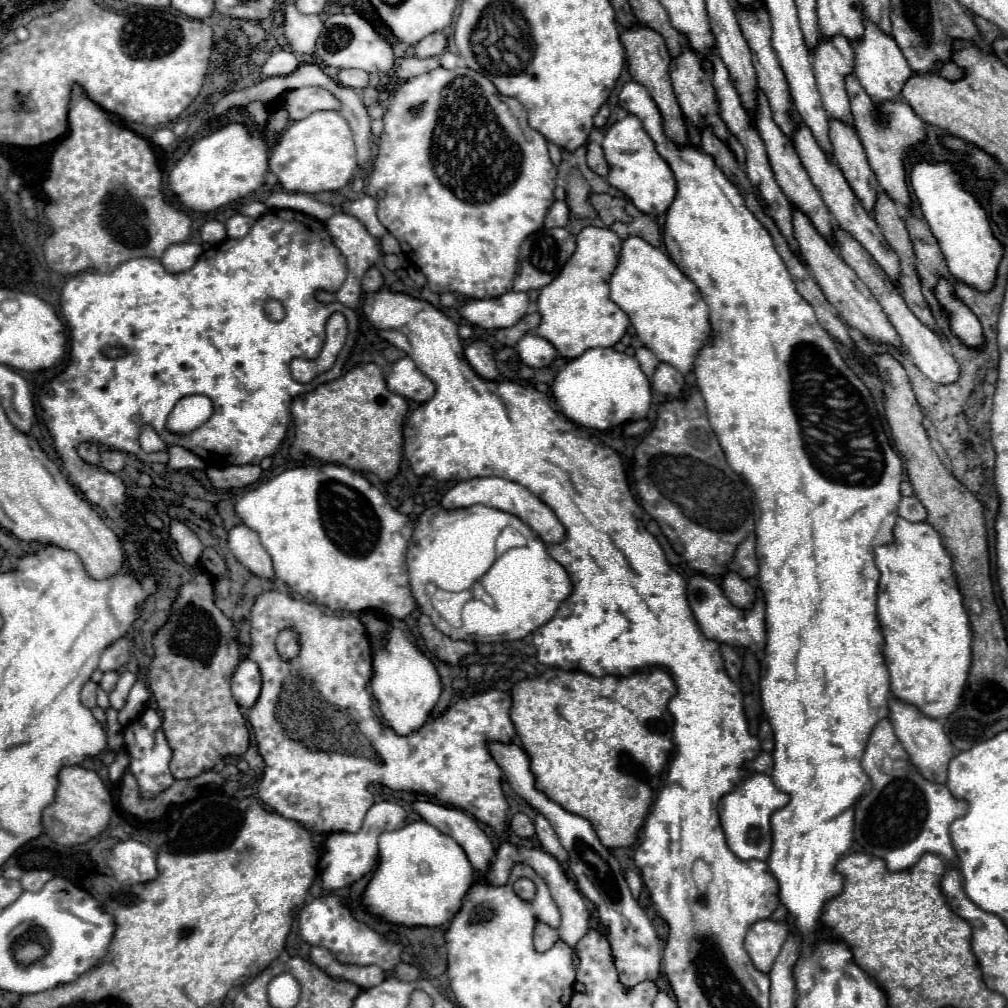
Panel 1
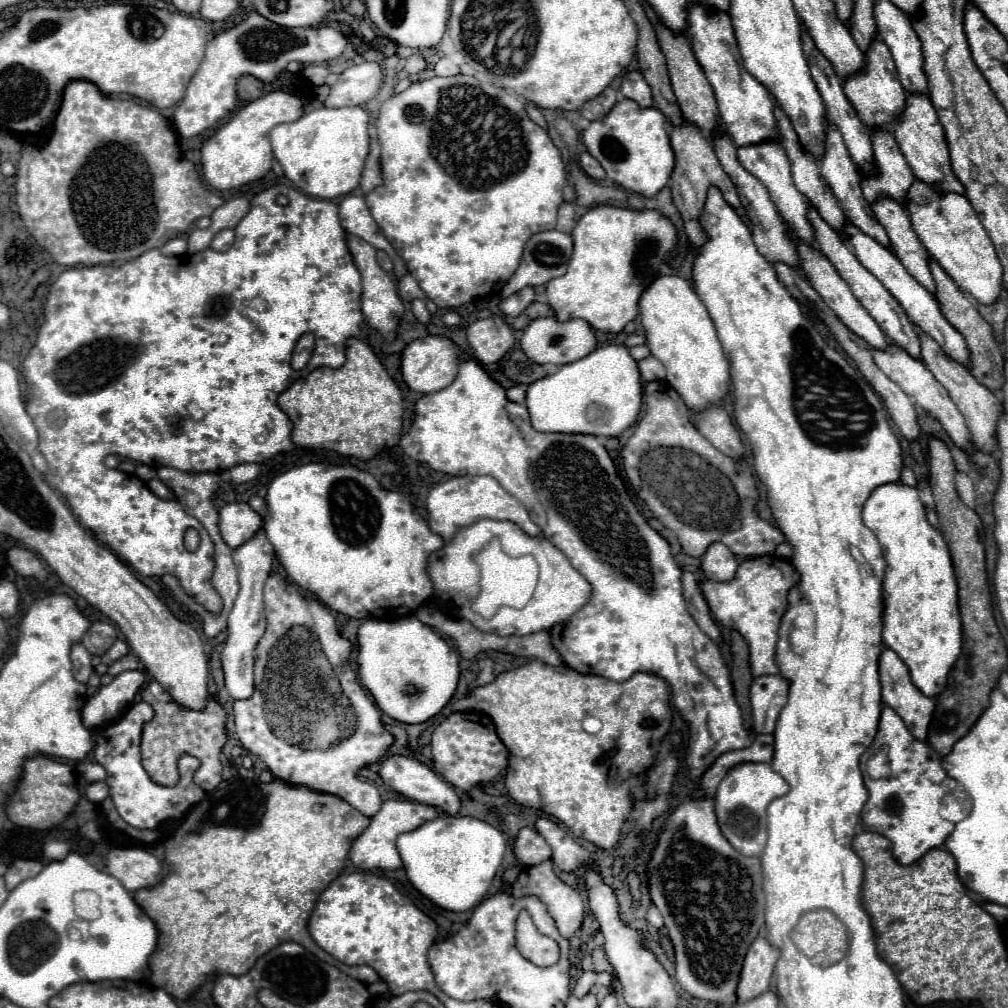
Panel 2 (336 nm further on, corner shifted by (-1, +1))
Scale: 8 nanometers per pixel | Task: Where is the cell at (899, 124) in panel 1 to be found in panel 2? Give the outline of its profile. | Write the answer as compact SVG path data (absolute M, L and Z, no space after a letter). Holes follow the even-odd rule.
M915 179L907 191L905 209L911 217L911 225L919 241L931 253L931 257L947 271L947 275L953 277L957 285L963 291L971 293L973 299L977 299L979 303L995 303L1001 291L1003 267L997 259L987 231L983 229L967 197L959 193L939 191L937 187Z

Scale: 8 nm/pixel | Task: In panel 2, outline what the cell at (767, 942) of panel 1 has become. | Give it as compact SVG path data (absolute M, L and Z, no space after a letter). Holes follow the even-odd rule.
M757 937L743 961L743 971L737 987L737 1001L745 1003L753 997L765 993L771 983L771 975L775 971L775 963L779 959L779 949L771 947L765 937Z

